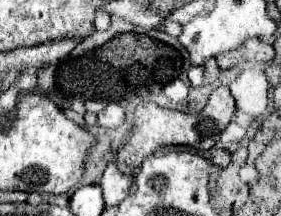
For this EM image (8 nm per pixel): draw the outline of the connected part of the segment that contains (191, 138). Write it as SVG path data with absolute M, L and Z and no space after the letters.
M219 86L211 96L209 102L205 106L203 112L199 114L183 114L183 112L175 112L175 110L165 110L159 108L157 104L139 104L135 110L135 120L133 120L133 128L131 128L131 136L129 140L123 144L123 148L117 152L115 162L119 162L119 172L123 174L131 174L133 168L139 168L143 158L153 154L157 148L161 146L193 146L199 150L209 150L221 136L221 132L225 130L225 126L231 122L231 116L235 112L235 100L229 92L227 86Z

